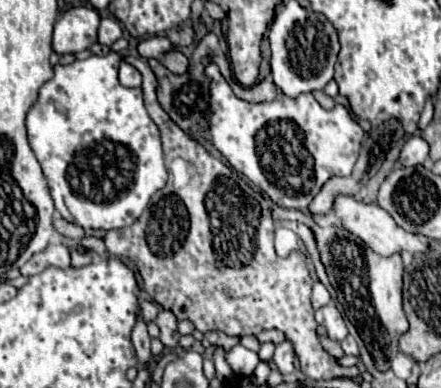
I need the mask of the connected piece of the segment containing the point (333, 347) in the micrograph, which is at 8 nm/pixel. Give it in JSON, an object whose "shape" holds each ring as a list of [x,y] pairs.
{"shape":[[[321,335],[319,339],[321,339],[323,349],[325,349],[327,353],[331,353],[333,357],[337,357],[337,359],[339,359],[339,357],[343,357],[343,355],[345,355],[345,353],[343,353],[343,349],[341,349],[341,345],[339,345],[337,341],[331,341],[327,335]]]}

